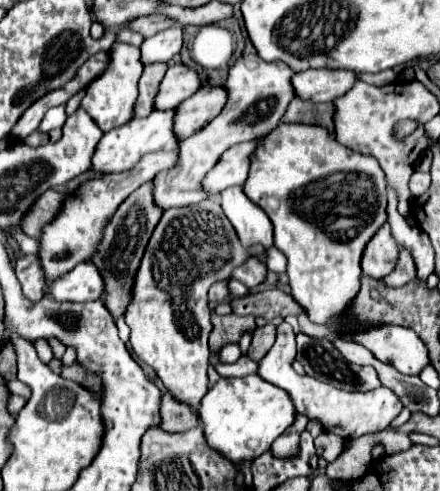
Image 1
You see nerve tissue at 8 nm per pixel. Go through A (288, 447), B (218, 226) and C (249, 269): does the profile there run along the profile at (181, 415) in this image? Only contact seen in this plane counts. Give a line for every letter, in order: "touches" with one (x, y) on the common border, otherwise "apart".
A: apart
B: touches (181, 401)
C: apart

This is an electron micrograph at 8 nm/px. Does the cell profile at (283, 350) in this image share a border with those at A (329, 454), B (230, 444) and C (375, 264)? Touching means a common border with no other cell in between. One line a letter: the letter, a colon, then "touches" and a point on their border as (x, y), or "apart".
A: touches (335, 434)
B: touches (279, 388)
C: apart

